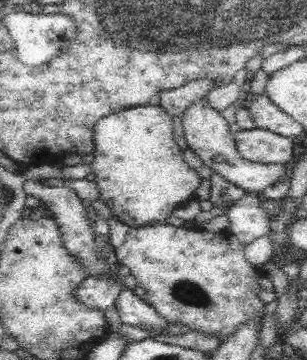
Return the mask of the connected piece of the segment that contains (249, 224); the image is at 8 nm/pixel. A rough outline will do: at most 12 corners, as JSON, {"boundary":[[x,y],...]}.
{"boundary":[[248,194],[227,212],[228,232],[243,245],[267,234],[260,197]]}

